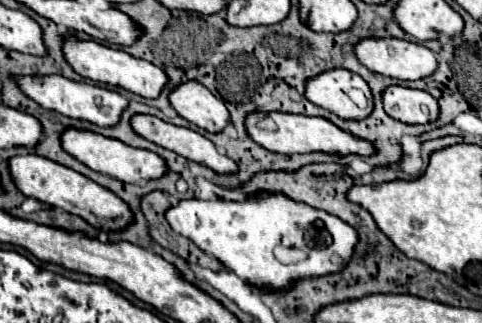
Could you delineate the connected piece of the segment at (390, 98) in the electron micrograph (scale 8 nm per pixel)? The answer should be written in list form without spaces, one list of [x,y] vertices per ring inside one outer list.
[[[391,85],[383,91],[383,105],[387,115],[409,125],[425,125],[435,121],[439,115],[439,103],[433,99],[433,95],[399,85]]]

